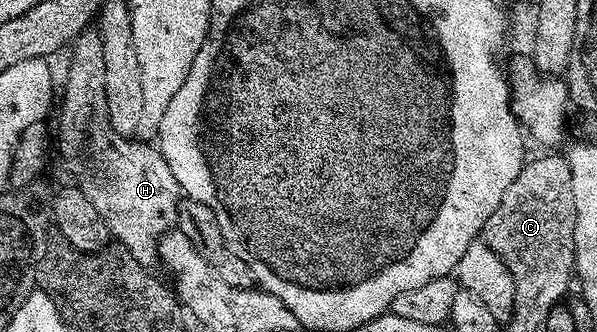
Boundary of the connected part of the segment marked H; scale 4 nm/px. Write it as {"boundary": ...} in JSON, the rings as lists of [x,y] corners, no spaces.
{"boundary":[[[89,27],[76,38],[72,49],[72,62],[68,65],[68,78],[64,81],[64,102],[58,110],[64,115],[63,151],[71,169],[95,202],[96,208],[103,210],[107,218],[108,232],[115,240],[128,249],[134,259],[145,267],[152,267],[158,261],[158,246],[163,234],[177,224],[182,208],[182,190],[174,171],[166,163],[155,144],[124,137],[112,129],[110,115],[106,107],[106,59],[102,51],[102,39],[95,28]]]}

